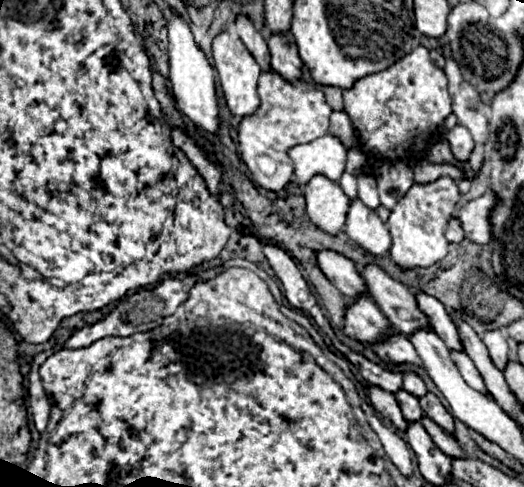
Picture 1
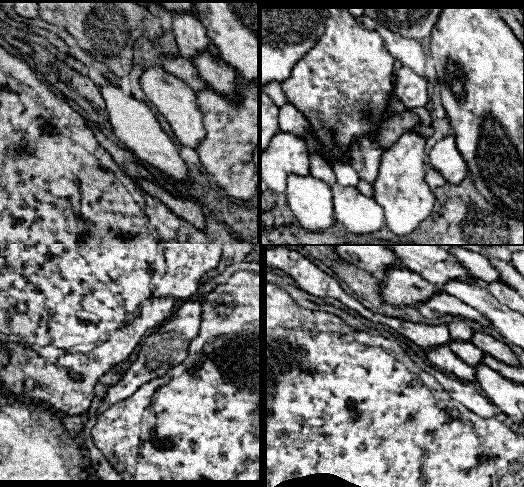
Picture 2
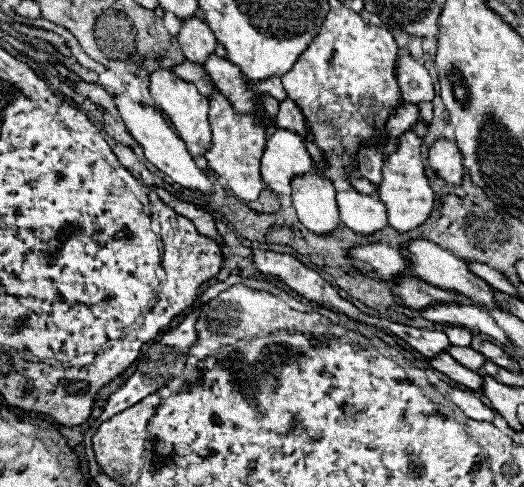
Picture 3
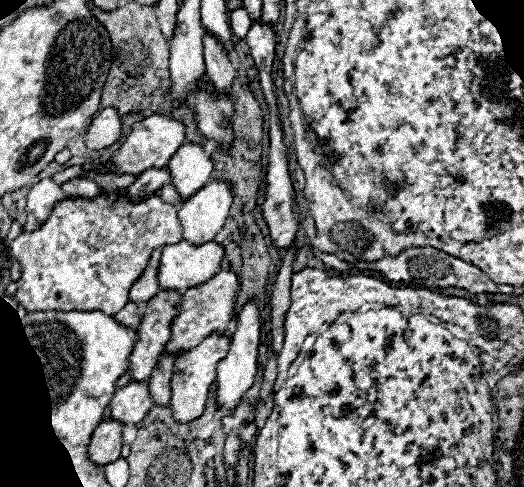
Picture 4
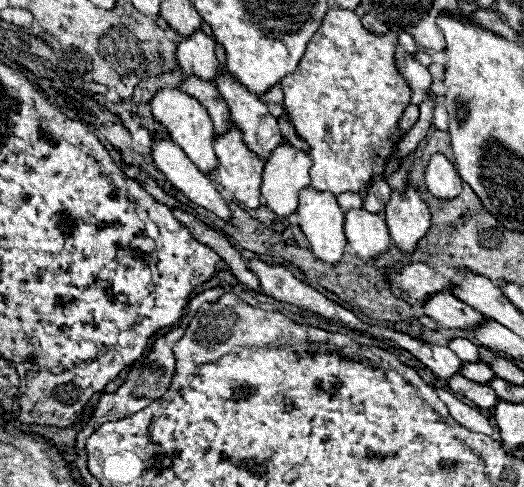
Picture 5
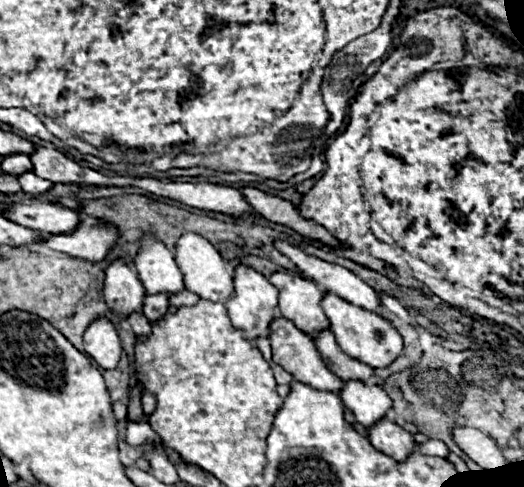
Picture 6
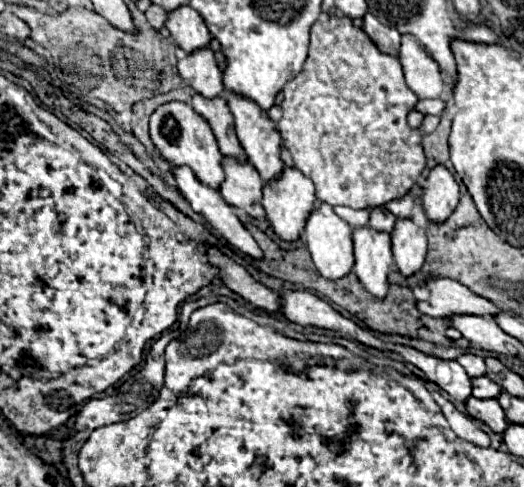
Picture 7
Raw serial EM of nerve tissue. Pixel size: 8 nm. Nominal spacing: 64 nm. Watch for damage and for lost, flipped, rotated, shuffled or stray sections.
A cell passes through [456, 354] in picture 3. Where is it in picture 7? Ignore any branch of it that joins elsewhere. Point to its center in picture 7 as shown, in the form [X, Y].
[483, 388]

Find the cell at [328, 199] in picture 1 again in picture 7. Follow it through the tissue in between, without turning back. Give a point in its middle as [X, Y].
[329, 239]

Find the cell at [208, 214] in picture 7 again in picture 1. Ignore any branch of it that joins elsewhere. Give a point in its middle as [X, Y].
[192, 79]

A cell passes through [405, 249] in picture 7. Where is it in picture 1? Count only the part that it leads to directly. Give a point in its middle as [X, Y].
[417, 227]

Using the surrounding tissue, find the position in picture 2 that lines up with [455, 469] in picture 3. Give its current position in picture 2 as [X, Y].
[459, 471]

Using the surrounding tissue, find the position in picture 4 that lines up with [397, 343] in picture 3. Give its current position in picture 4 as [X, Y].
[274, 76]

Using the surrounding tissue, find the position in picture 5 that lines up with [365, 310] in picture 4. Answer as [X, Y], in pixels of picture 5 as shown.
[151, 295]

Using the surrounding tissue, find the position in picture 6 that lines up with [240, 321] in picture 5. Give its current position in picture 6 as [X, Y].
[264, 163]

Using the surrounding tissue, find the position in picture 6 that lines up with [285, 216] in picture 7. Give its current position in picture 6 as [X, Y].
[246, 276]

